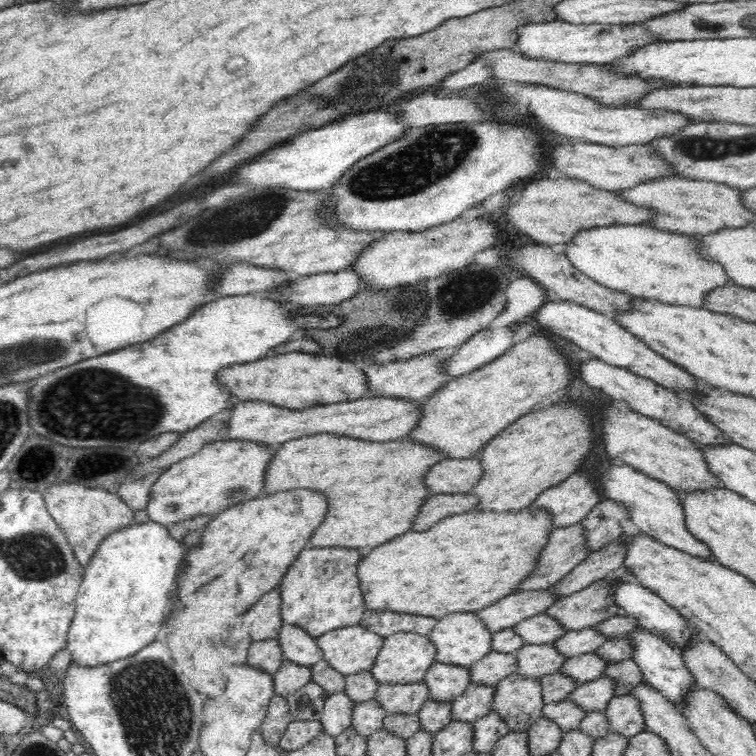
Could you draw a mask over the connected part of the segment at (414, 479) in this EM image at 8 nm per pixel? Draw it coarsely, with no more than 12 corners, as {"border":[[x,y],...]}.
{"border":[[330,433],[278,445],[261,496],[326,492],[310,544],[412,531],[446,456]]}

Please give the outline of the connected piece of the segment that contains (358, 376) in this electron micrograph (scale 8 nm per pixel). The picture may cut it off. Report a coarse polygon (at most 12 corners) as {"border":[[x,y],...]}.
{"border":[[286,352],[223,369],[234,401],[292,410],[368,393],[361,370]]}

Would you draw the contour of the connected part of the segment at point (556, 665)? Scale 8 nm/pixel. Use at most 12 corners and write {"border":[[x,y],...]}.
{"border":[[551,643],[516,650],[516,673],[534,678],[558,672],[567,656]]}

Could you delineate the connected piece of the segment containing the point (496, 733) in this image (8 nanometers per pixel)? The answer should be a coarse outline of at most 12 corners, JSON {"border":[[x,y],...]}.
{"border":[[492,711],[474,722],[472,751],[490,752],[508,725]]}

